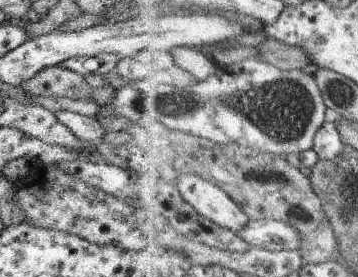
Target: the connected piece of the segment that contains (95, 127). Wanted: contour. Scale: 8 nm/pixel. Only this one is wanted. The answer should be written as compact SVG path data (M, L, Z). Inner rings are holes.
M76 107L68 111L56 111L53 115L79 140L93 141L104 137L102 123L96 117L85 116L82 110Z

